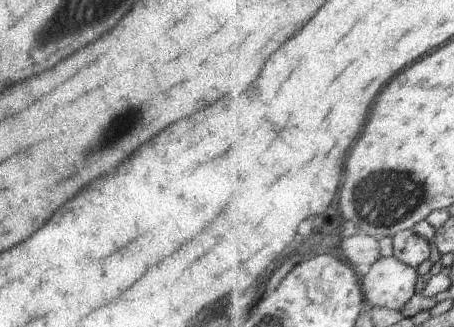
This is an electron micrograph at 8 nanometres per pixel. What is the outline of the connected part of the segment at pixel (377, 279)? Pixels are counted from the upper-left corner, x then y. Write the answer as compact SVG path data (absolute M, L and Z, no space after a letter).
M395 255L382 257L372 268L364 270L363 289L369 306L388 307L395 311L416 294L418 272L400 262Z

